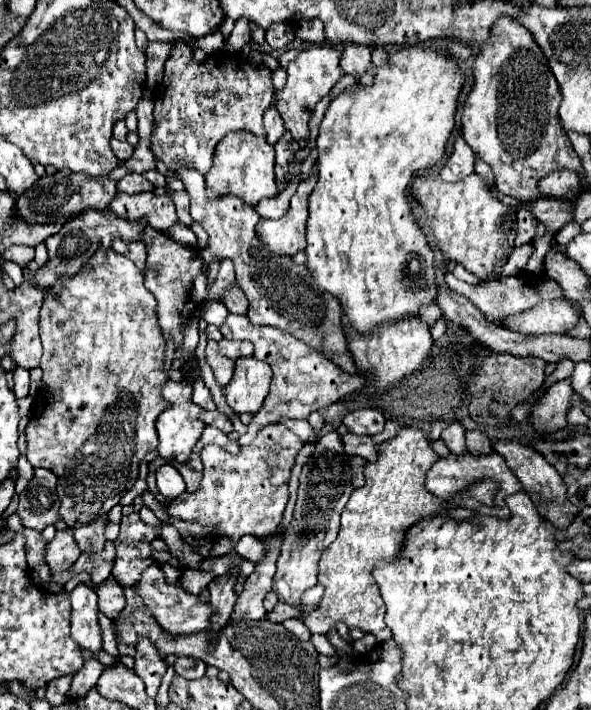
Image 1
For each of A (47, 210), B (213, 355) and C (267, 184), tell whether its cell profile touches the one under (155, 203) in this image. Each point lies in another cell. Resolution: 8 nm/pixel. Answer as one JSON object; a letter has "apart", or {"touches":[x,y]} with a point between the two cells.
{"A":{"touches":[112,199]},"B":"apart","C":"apart"}

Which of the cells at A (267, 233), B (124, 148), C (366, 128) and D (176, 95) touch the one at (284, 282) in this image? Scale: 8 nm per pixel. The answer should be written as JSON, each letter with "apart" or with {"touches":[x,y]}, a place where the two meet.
{"A":{"touches":[264,245]},"B":"apart","C":{"touches":[327,292]},"D":{"touches":[190,168]}}

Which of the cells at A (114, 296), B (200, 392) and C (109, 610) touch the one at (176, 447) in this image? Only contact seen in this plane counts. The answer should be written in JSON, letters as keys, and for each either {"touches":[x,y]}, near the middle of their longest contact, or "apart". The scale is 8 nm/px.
{"A":{"touches":[161,412]},"B":{"touches":[194,401]},"C":"apart"}

